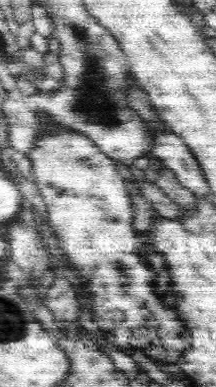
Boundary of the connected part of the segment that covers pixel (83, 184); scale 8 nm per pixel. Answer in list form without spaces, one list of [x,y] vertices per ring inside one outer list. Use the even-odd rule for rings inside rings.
[[[51,128],[47,136],[39,140],[39,145],[28,153],[28,158],[32,166],[33,183],[38,186],[38,193],[49,210],[49,222],[63,242],[69,262],[81,274],[81,280],[87,280],[87,290],[93,296],[95,304],[95,322],[103,330],[106,340],[117,344],[117,348],[143,350],[147,356],[161,362],[179,362],[181,356],[191,349],[189,332],[181,324],[179,316],[173,310],[167,310],[155,296],[155,276],[149,270],[145,258],[137,254],[143,246],[143,234],[133,230],[131,197],[123,170],[93,144],[89,137],[61,128]]]

